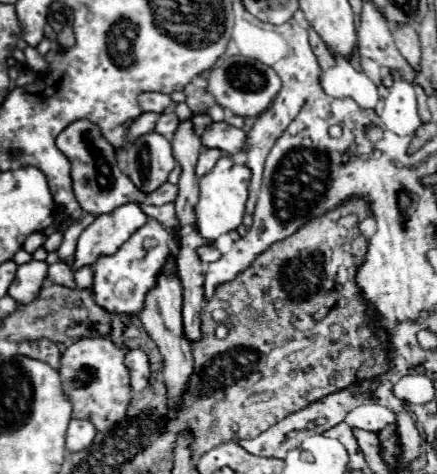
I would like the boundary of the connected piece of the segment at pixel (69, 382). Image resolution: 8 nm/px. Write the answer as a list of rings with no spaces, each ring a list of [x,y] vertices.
[[[83,337],[77,339],[61,353],[61,387],[65,397],[73,405],[73,419],[89,419],[97,431],[109,431],[113,425],[125,419],[127,407],[131,403],[131,385],[129,369],[123,363],[127,349],[117,347],[111,339],[105,337]]]

